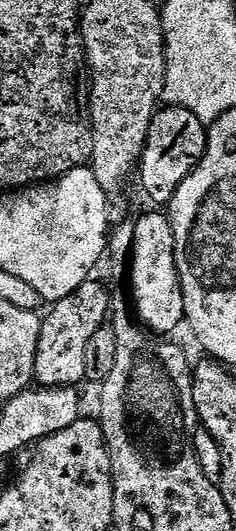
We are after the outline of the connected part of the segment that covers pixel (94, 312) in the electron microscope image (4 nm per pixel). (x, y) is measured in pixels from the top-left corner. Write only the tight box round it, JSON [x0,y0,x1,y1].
[34,281,112,388]

